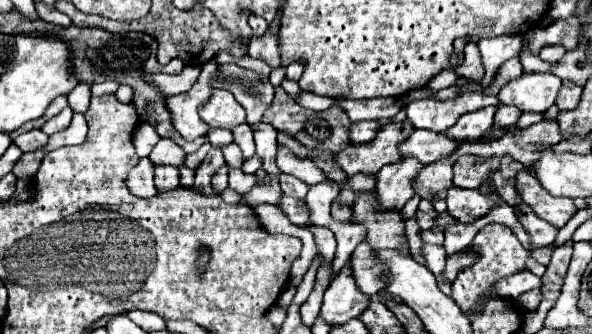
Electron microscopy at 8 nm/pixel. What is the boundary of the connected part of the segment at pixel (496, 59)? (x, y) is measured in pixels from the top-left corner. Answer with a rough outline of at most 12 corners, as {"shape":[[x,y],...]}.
{"shape":[[519,35],[477,41],[487,87],[501,63],[521,53]]}

